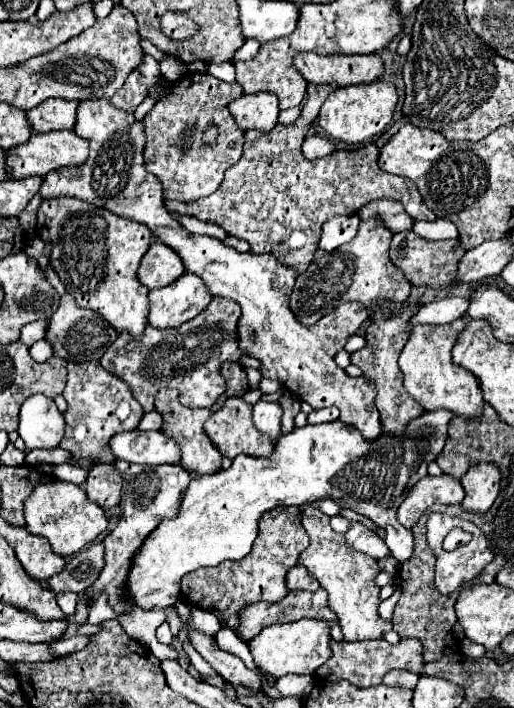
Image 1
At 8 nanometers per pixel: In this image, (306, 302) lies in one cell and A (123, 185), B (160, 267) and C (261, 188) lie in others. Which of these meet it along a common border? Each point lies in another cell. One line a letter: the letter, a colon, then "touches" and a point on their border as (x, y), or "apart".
A: touches (323, 314)
B: apart
C: touches (306, 269)

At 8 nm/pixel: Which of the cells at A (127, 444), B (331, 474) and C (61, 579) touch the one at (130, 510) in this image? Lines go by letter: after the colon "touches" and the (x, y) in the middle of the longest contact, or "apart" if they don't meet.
A: touches (147, 465)
B: touches (144, 541)
C: touches (101, 568)

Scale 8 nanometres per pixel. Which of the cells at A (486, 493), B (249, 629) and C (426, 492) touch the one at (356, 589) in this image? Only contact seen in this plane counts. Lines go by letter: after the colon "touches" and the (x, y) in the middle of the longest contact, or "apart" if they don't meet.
A: apart
B: touches (328, 603)
C: apart

